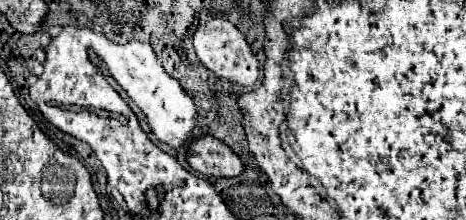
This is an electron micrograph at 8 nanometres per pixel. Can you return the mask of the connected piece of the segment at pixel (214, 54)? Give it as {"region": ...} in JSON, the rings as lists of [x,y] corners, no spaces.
{"region":[[[215,18],[215,20],[209,20],[207,24],[199,26],[197,32],[193,34],[193,46],[195,46],[195,52],[201,60],[201,64],[205,68],[209,68],[213,74],[217,74],[219,78],[225,78],[225,80],[229,80],[241,88],[251,88],[257,82],[259,60],[251,52],[243,34],[231,22]]]}

